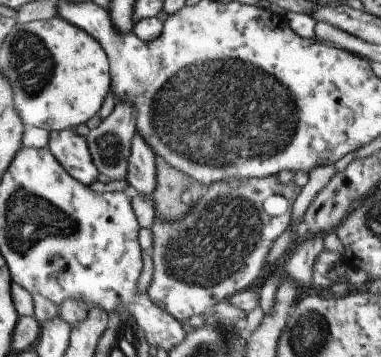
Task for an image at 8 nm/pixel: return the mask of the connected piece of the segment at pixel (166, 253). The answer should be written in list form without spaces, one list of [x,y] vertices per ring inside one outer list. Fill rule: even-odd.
[[[276,174],[264,178],[216,181],[203,189],[202,196],[188,214],[178,220],[162,220],[155,216],[150,228],[152,242],[148,249],[152,261],[152,276],[146,294],[150,302],[165,310],[179,322],[198,314],[206,315],[214,304],[235,292],[254,287],[263,277],[264,262],[272,242],[286,230],[292,204],[300,188],[292,182],[282,184]]]

